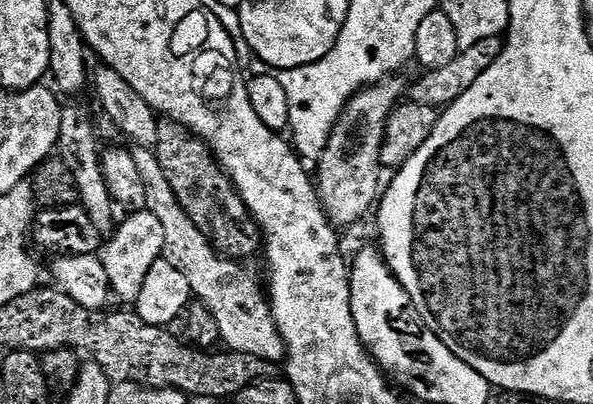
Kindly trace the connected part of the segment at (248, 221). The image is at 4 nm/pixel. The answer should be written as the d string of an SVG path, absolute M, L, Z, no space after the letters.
M164 121L158 129L154 150L158 165L162 165L162 173L166 173L166 181L170 181L170 189L174 189L174 197L178 197L178 205L186 209L186 217L202 229L219 255L226 259L248 261L244 259L261 254L262 232L255 217L236 192L232 178L203 141L195 138L182 124Z

